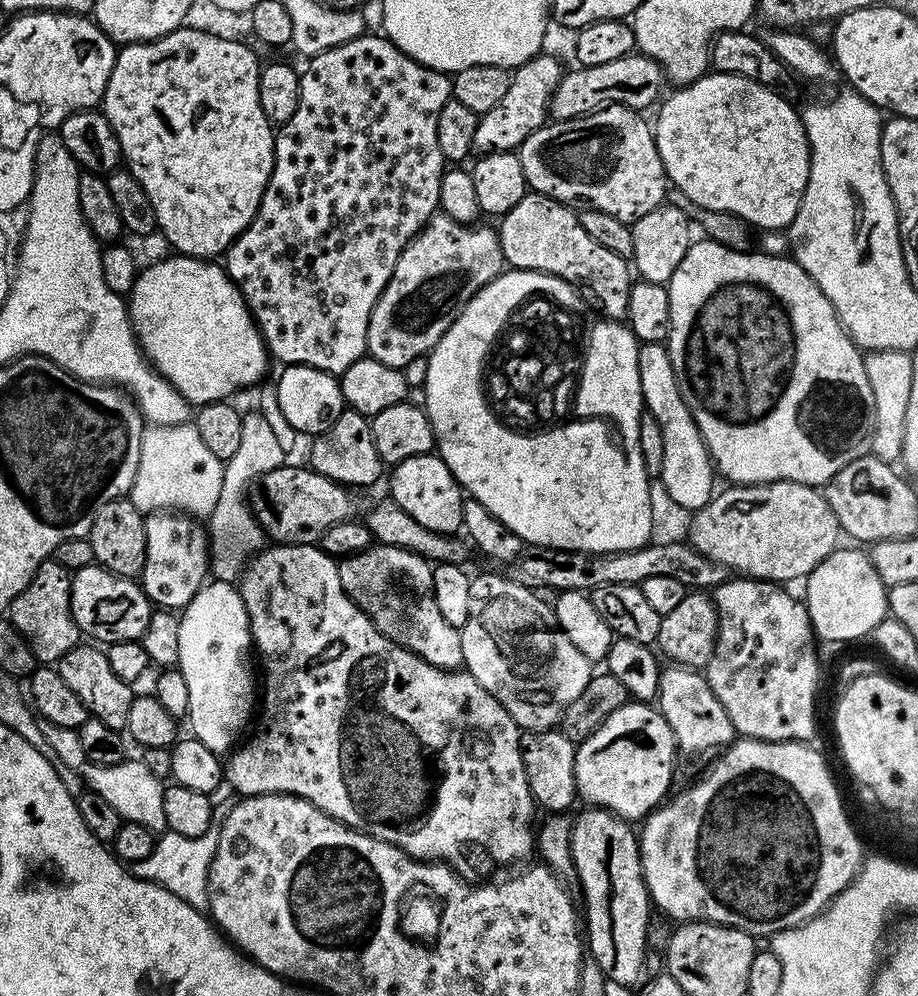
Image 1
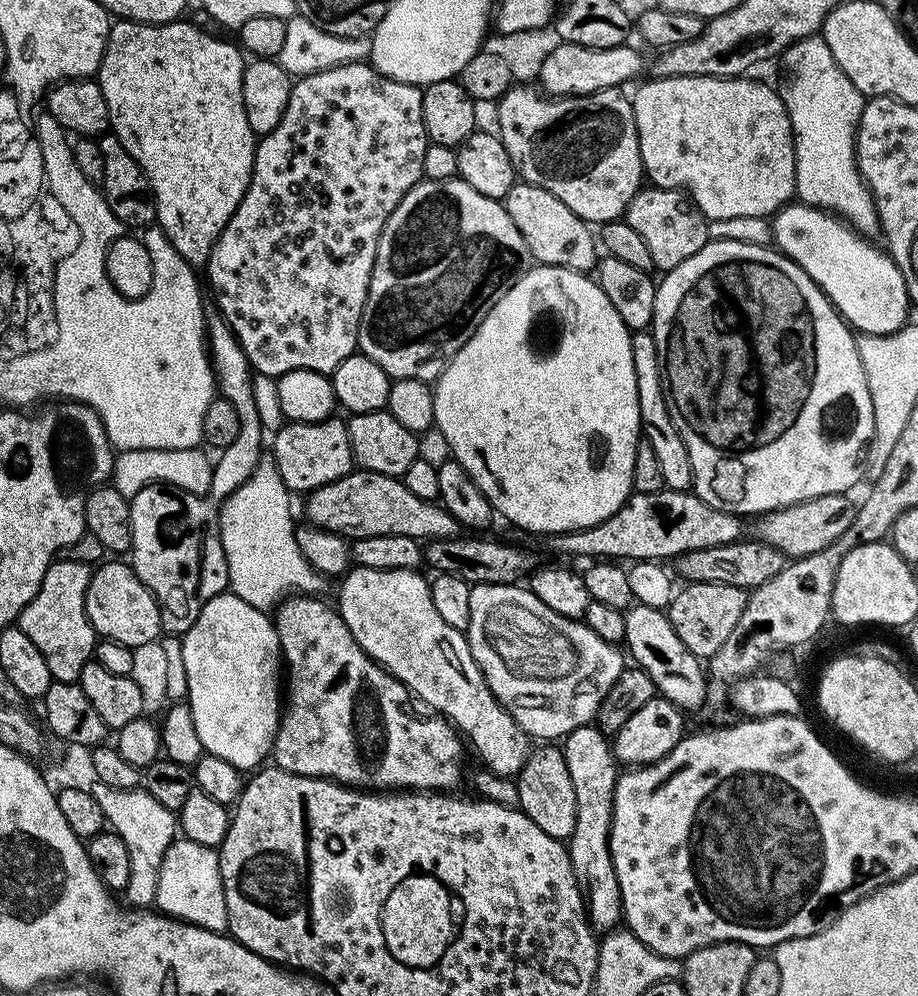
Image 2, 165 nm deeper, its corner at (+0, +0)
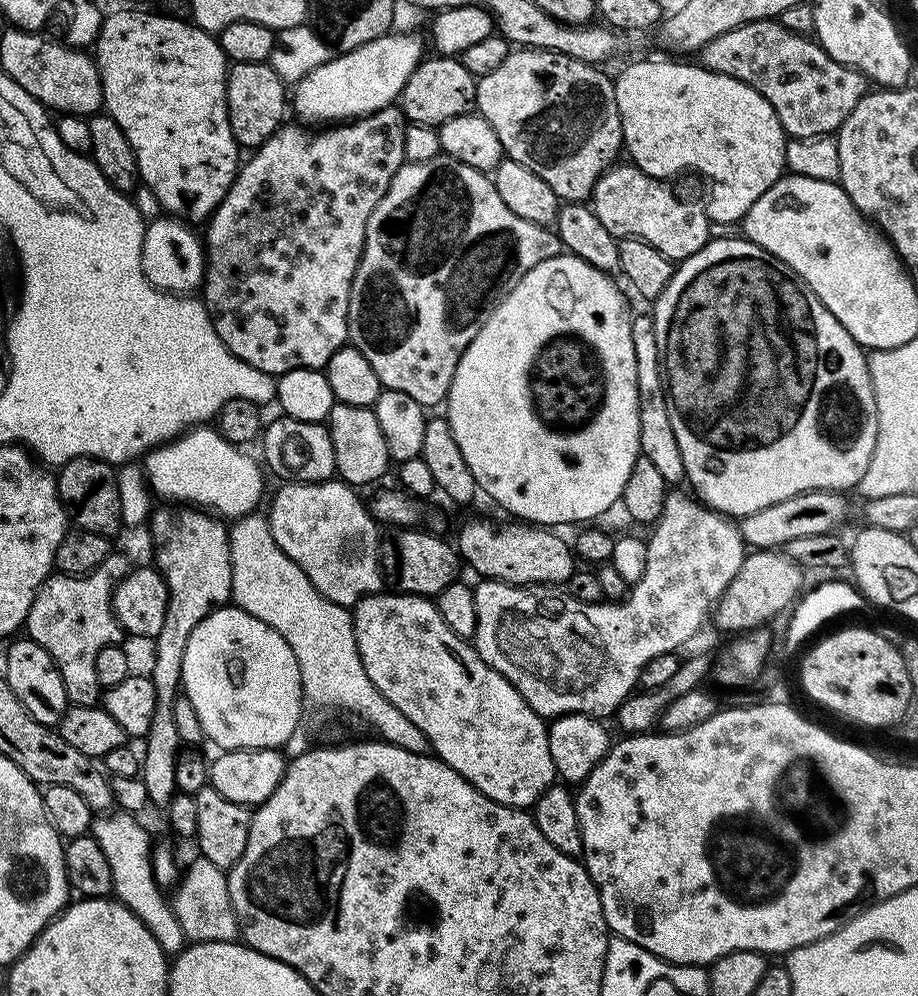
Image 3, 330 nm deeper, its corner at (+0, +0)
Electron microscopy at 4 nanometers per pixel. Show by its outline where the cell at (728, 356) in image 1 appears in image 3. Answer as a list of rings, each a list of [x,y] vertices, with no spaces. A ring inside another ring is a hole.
[[[712,238],[707,246],[698,250],[698,254],[675,265],[666,290],[662,290],[660,297],[654,301],[653,308],[656,309],[651,309],[650,315],[654,322],[654,338],[658,342],[660,377],[668,398],[670,426],[674,426],[678,450],[682,450],[687,483],[692,483],[691,491],[711,511],[728,518],[739,518],[754,514],[754,510],[774,506],[774,502],[782,502],[782,498],[794,498],[794,494],[814,490],[844,492],[859,485],[862,474],[866,474],[866,466],[870,466],[874,442],[878,438],[878,406],[874,402],[874,390],[868,373],[868,356],[795,272],[791,272],[782,261],[773,260],[769,252],[746,238]]]

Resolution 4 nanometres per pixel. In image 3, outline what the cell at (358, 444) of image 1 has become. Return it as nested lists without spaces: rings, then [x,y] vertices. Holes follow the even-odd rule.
[[[286,415],[279,419],[269,419],[262,433],[263,463],[266,468],[268,463],[267,471],[281,476],[281,481],[297,484],[320,484],[323,480],[333,479],[336,470],[334,442],[330,442],[327,427],[320,422],[306,422]]]

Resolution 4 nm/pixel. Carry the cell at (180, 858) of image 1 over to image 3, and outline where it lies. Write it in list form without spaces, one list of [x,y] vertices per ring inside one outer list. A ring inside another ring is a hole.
[[[196,858],[189,868],[187,865],[182,872],[182,883],[171,893],[170,903],[189,941],[198,944],[233,942],[240,936],[240,923],[236,921],[236,911],[230,902],[228,873],[214,866],[214,862]]]

